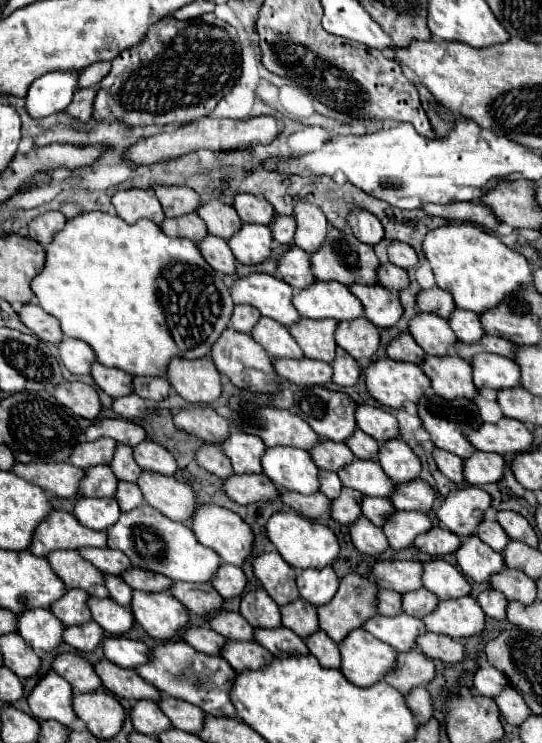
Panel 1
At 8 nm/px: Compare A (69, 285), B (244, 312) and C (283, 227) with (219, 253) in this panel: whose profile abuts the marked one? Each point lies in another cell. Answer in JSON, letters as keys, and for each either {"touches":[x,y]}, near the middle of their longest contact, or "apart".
{"A":{"touches":[208,262]},"B":"apart","C":"apart"}

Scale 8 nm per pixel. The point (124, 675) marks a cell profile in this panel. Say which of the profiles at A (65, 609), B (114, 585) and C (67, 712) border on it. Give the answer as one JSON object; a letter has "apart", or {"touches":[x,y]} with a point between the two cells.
{"A":"apart","B":"apart","C":"apart"}

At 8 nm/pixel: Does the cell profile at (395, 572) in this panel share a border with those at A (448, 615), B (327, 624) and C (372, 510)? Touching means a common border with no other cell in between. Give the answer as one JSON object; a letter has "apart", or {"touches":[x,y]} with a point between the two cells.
{"A":"apart","B":{"touches":[376,581]},"C":"apart"}

